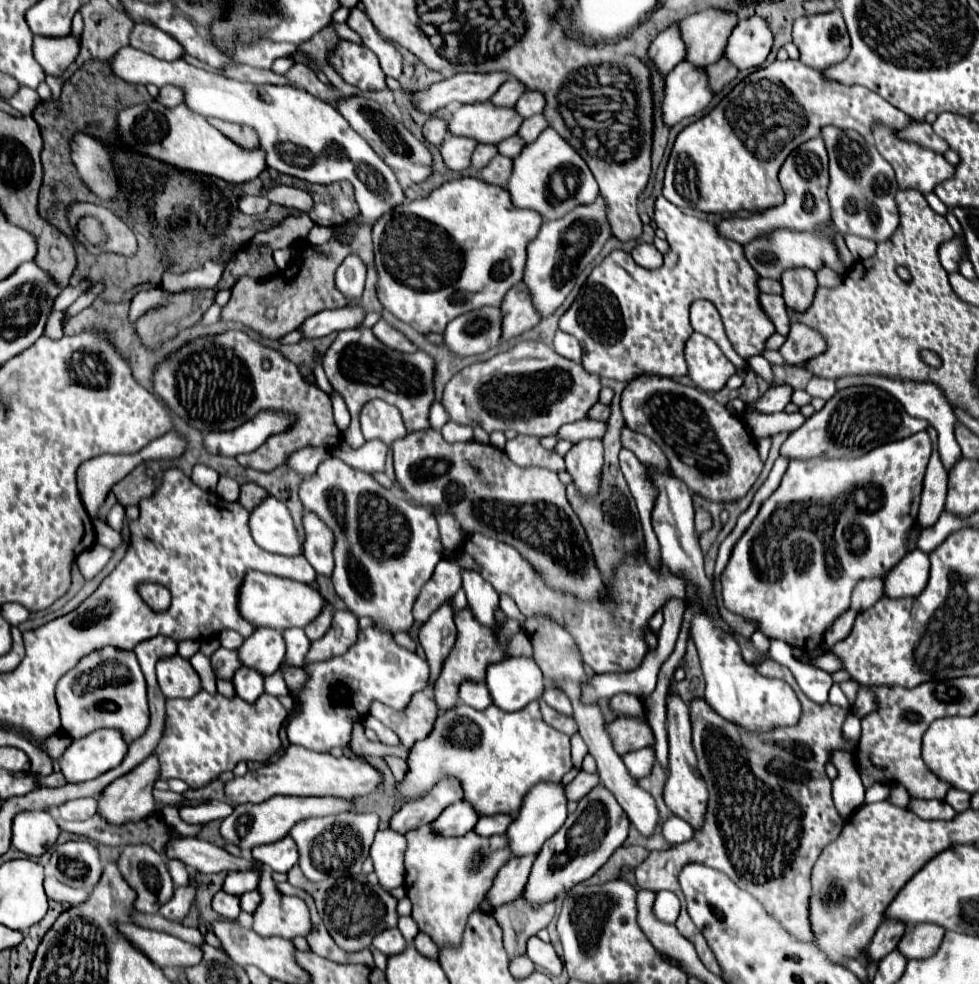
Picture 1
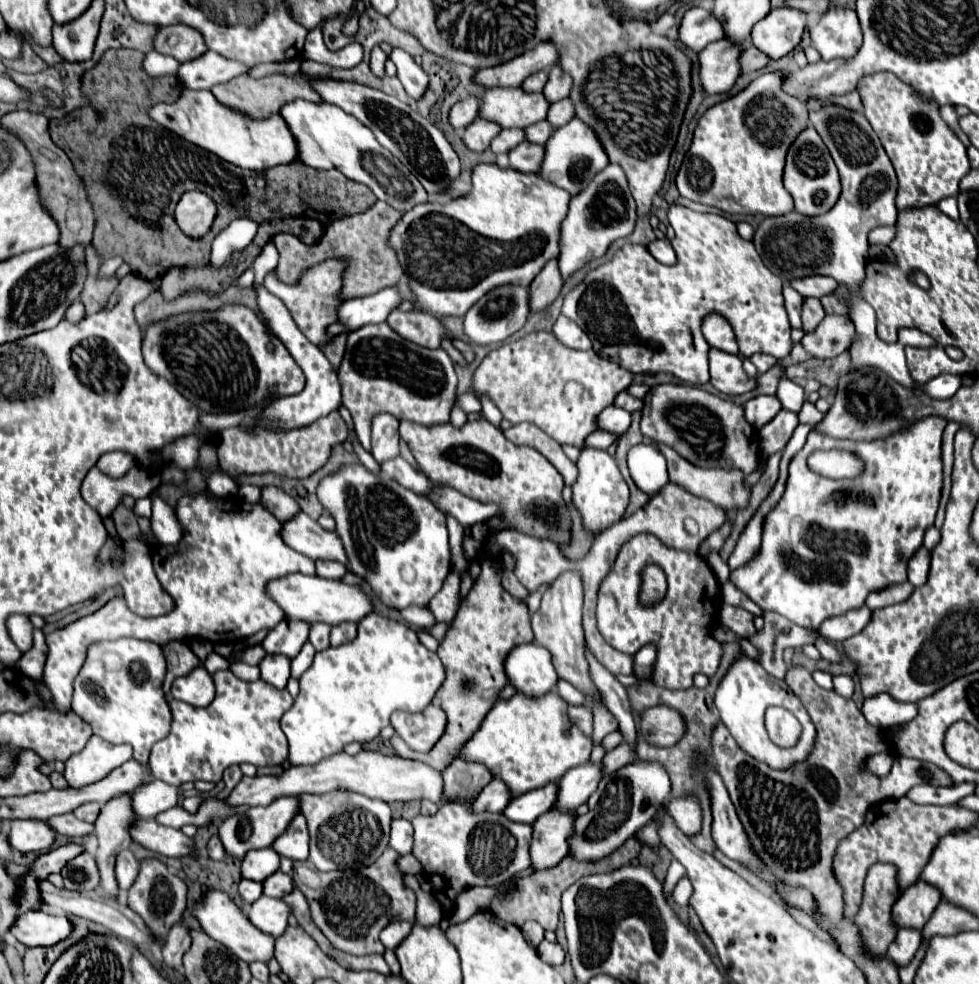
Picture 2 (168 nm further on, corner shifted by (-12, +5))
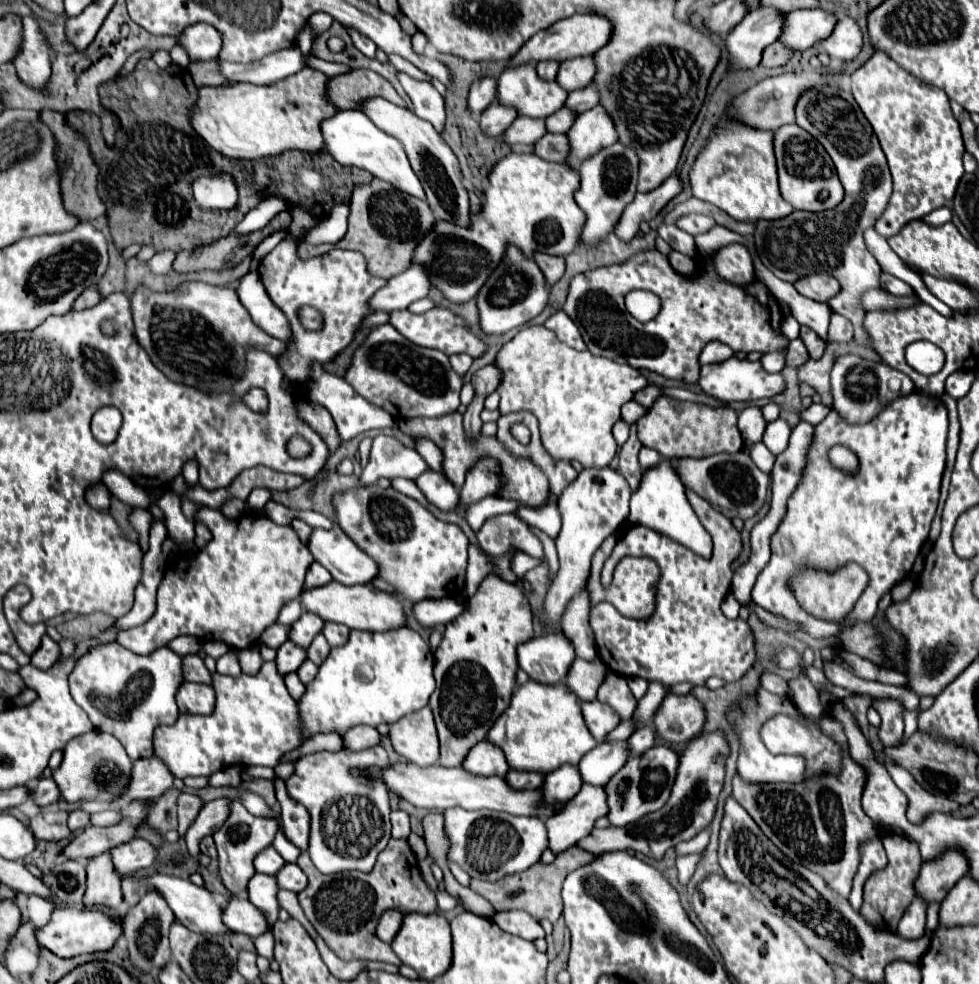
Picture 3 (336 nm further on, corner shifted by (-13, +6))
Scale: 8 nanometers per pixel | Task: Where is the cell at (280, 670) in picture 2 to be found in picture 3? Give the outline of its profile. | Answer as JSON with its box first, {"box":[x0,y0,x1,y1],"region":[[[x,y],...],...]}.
{"box":[276,640,306,674],"region":[[[292,640],[284,642],[280,648],[278,648],[278,656],[276,656],[276,664],[278,664],[278,670],[280,674],[288,674],[288,672],[296,672],[302,662],[306,660],[306,650],[298,644],[294,644]]]}

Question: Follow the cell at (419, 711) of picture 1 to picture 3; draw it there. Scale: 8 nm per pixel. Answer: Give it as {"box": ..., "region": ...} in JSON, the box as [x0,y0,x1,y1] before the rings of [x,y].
{"box":[390,706,438,768],"region":[[[428,706],[394,722],[390,726],[390,740],[400,756],[420,768],[438,764],[436,726]]]}

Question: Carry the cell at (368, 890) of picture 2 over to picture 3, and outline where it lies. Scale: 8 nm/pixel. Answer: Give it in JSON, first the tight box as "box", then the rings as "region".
{"box":[296,838,438,966],"region":[[[392,838],[388,846],[378,854],[378,862],[368,874],[322,874],[312,864],[306,852],[300,854],[296,862],[308,876],[308,886],[298,894],[300,906],[306,918],[312,922],[316,932],[324,942],[338,954],[342,960],[382,960],[400,966],[400,958],[394,954],[390,944],[384,944],[376,938],[374,928],[384,910],[424,910],[432,914],[438,910],[434,892],[426,886],[418,860],[410,850],[408,840]]]}

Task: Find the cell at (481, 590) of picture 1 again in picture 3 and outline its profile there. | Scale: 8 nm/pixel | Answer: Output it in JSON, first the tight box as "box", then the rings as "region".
{"box":[414,470,458,510],"region":[[[426,470],[420,474],[420,478],[414,480],[428,502],[436,504],[440,510],[454,510],[458,502],[458,490],[452,486],[452,482],[442,474],[434,470]]]}

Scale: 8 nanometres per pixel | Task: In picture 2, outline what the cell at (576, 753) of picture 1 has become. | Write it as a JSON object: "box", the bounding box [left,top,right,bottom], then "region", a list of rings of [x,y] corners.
{"box":[591,711,617,745],"region":[[[593,711],[593,735],[591,735],[593,745],[601,743],[601,739],[607,733],[615,731],[615,729],[617,729],[617,721],[615,721],[615,717],[611,713],[607,713],[607,711]]]}

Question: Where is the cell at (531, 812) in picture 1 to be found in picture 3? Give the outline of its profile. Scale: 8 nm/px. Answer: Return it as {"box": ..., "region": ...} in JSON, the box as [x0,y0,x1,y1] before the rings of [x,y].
{"box":[578,740,630,786],"region":[[[604,740],[592,748],[578,764],[582,780],[586,784],[604,786],[630,758],[628,742]]]}

